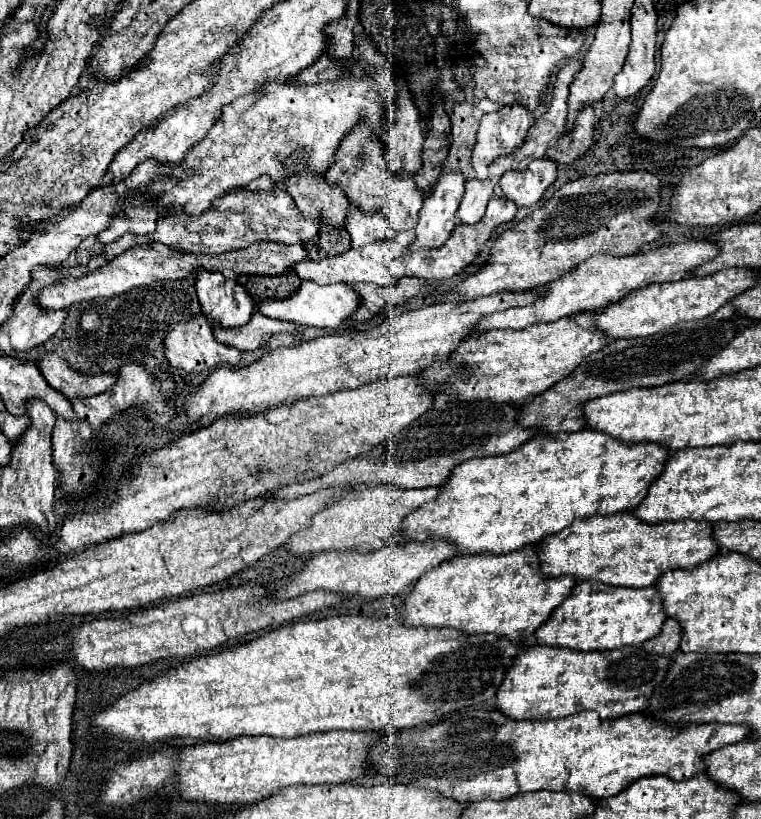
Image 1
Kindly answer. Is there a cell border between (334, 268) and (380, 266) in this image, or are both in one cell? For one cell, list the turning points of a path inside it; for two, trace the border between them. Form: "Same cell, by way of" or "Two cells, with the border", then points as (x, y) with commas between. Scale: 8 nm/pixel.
Same cell, by way of (357, 262)

